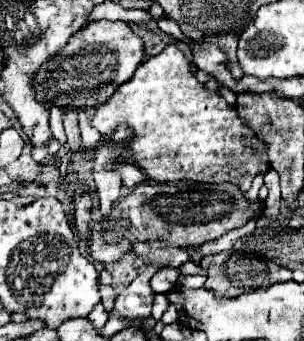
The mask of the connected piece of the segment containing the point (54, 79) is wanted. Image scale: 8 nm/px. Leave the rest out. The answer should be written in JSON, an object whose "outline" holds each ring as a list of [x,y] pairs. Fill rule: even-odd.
{"outline":[[[96,20],[70,36],[70,42],[54,56],[34,78],[40,102],[68,108],[94,108],[114,94],[114,88],[128,82],[144,56],[144,42],[126,22]],[[56,100],[56,102],[52,102]]]}

